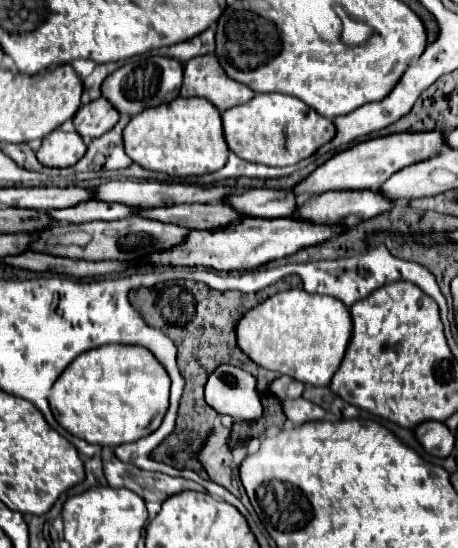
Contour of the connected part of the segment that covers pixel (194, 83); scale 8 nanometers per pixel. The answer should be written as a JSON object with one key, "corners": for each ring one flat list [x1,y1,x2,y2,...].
{"corners":[[215,55,193,57,185,63,185,79,181,87,183,97,203,97,211,101,221,113,243,105,253,99,253,91,247,85,231,81]]}

